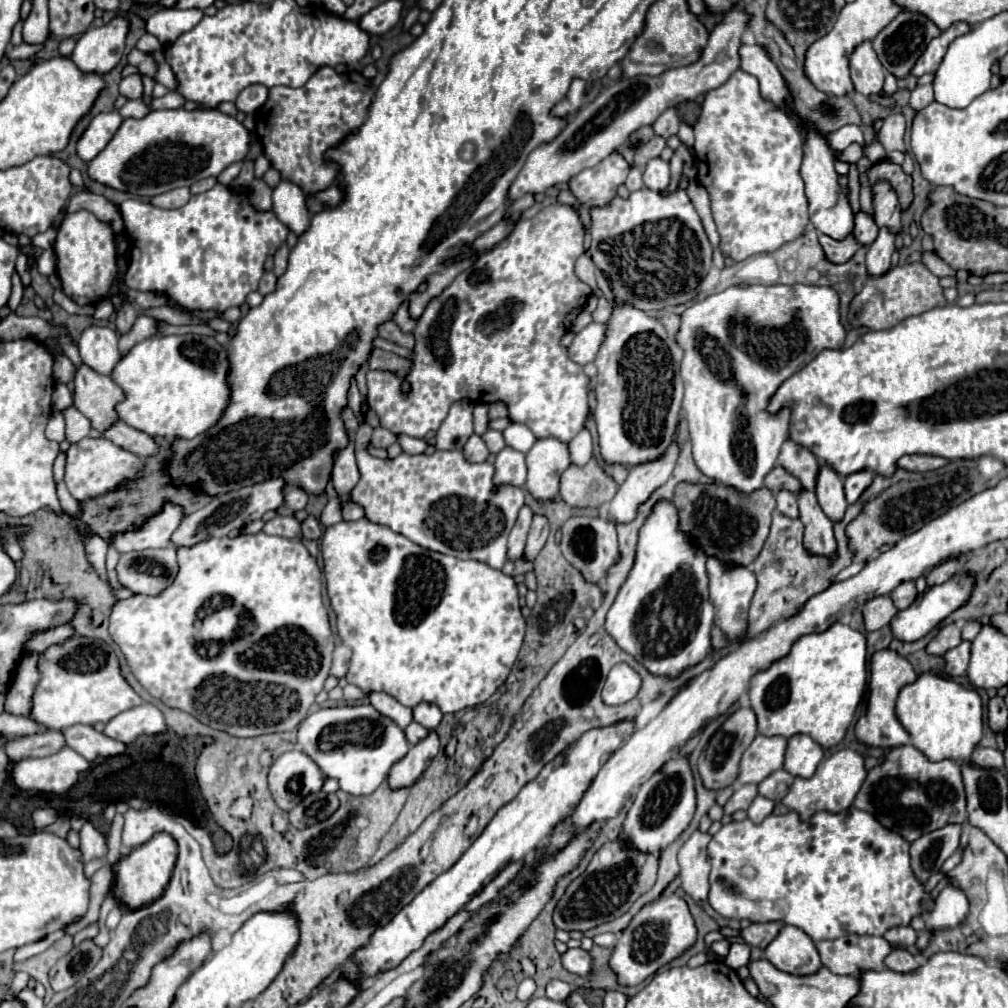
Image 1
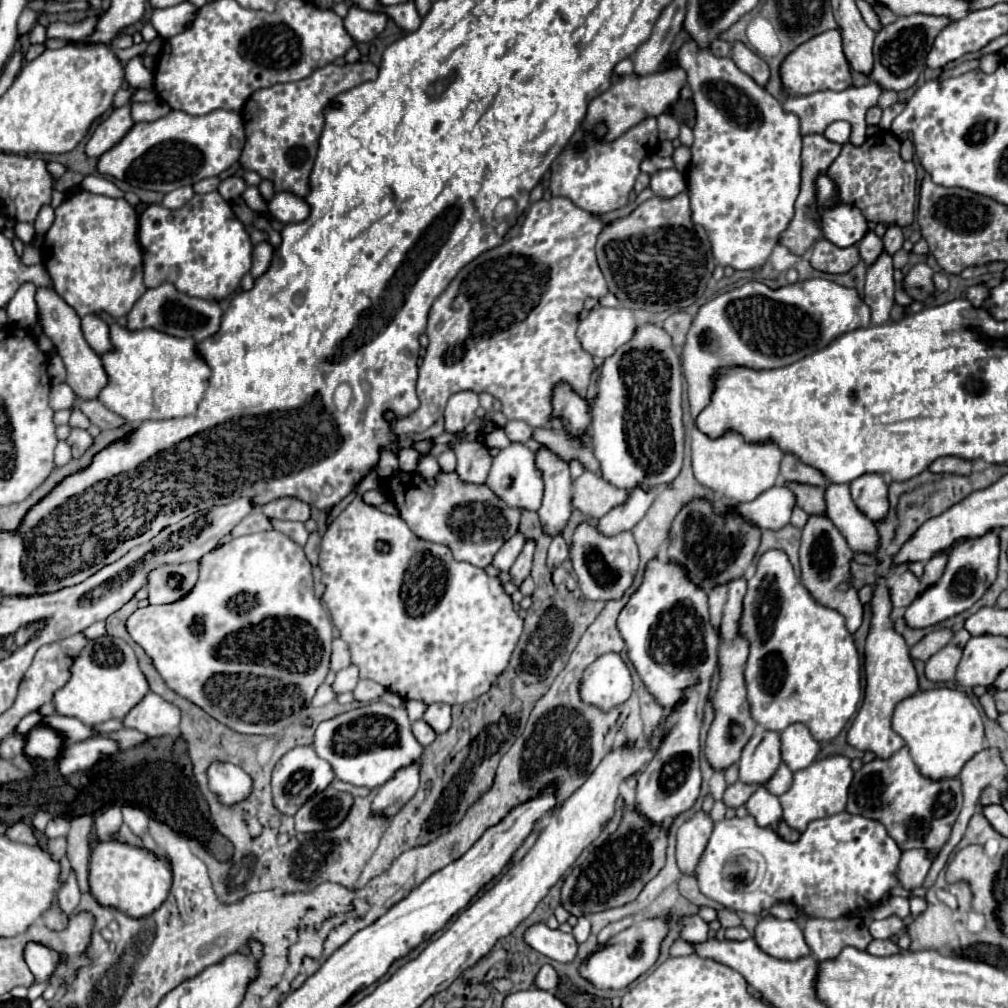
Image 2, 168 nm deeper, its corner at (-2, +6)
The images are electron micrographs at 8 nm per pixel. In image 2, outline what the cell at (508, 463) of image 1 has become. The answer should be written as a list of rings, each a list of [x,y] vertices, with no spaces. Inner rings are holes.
[[[510,444],[508,448],[500,450],[500,454],[492,460],[492,470],[488,474],[486,484],[510,508],[536,512],[542,506],[542,492],[544,492],[542,472],[536,468],[534,452],[530,448],[526,448],[524,444]]]

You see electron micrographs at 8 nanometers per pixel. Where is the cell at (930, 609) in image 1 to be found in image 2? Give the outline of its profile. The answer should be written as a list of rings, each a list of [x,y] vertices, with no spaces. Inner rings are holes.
[[[986,532],[980,538],[968,538],[956,542],[948,552],[948,564],[942,578],[926,588],[906,610],[904,618],[912,628],[928,628],[938,622],[944,622],[964,610],[968,610],[982,594],[992,586],[998,572],[998,552],[1000,552],[1000,538],[996,532]]]

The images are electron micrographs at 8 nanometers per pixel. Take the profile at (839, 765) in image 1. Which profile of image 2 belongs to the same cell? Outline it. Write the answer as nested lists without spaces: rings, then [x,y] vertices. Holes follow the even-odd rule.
[[[844,756],[822,758],[822,760],[816,760],[814,764],[810,764],[808,768],[794,772],[794,782],[792,782],[790,790],[780,796],[780,804],[782,804],[782,810],[784,810],[782,820],[790,828],[804,832],[806,826],[812,820],[844,812],[852,776],[854,776],[854,772],[850,768],[850,760],[844,758]]]

